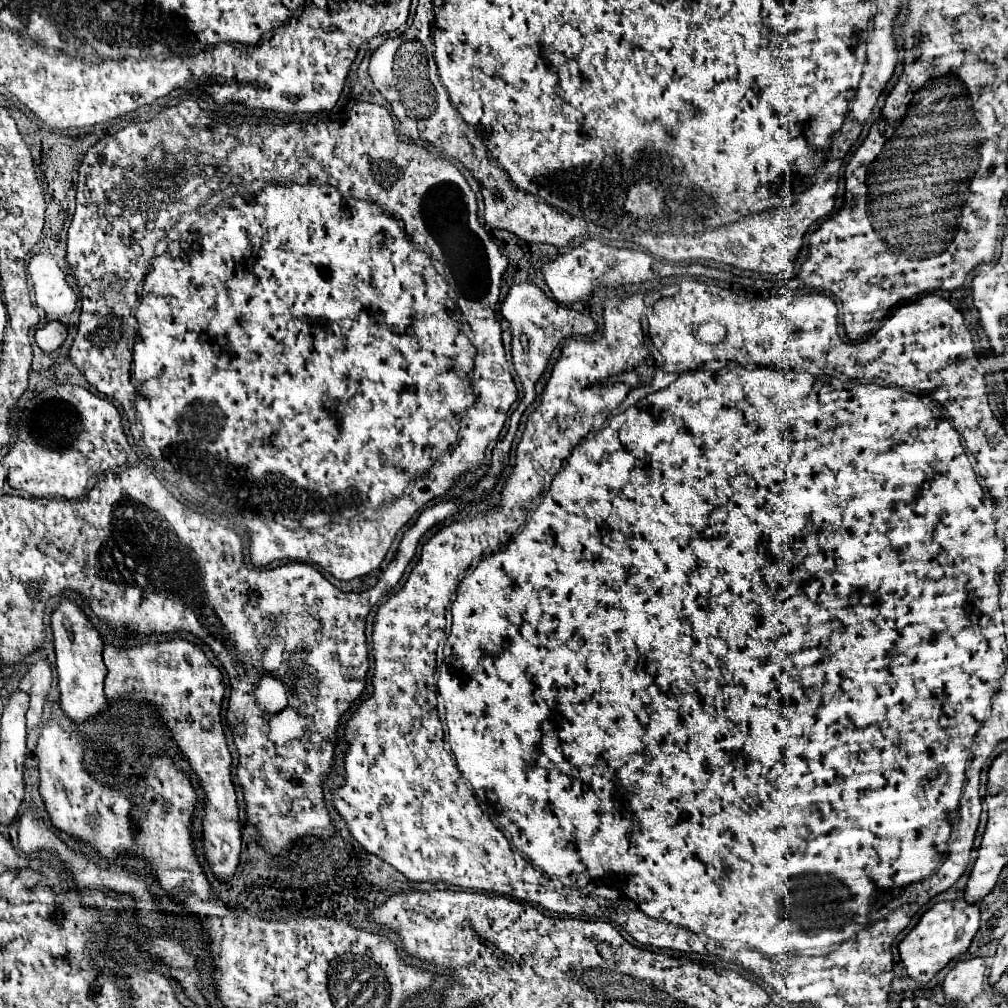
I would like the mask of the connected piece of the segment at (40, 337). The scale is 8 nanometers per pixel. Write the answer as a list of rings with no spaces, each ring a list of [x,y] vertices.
[[[50,321],[36,331],[36,343],[46,353],[56,351],[64,343],[64,339],[66,339],[66,325],[60,321]]]

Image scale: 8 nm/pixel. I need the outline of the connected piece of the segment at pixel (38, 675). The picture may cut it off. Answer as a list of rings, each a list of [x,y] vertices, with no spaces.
[[[36,661],[32,669],[20,681],[20,689],[30,695],[30,709],[28,709],[28,729],[34,729],[42,723],[42,709],[48,699],[48,691],[52,685],[52,673],[46,661]]]

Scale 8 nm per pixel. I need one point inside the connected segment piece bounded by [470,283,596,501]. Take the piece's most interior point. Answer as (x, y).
(538, 323)

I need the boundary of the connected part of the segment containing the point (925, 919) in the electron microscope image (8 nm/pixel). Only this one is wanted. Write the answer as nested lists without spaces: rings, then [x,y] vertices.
[[[964,899],[960,901],[940,901],[930,907],[918,921],[918,925],[900,941],[898,951],[908,975],[926,985],[930,979],[944,969],[952,959],[960,957],[968,951],[976,931],[980,927],[980,911],[978,905],[970,905]]]

